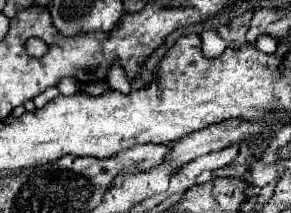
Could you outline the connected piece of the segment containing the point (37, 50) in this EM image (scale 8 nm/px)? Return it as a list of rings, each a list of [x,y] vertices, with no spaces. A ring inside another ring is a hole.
[[[30,38],[30,40],[26,42],[26,50],[28,50],[30,56],[40,58],[40,56],[46,54],[46,44],[44,44],[40,38]]]

